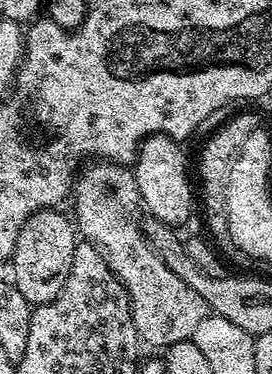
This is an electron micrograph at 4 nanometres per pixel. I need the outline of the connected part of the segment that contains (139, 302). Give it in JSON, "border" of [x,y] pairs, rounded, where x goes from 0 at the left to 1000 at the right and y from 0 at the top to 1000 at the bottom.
{"border":[[[349,430],[301,449],[298,465],[268,492],[268,532],[276,521],[272,594],[283,618],[316,647],[349,652],[368,663],[415,730],[452,754],[460,773],[482,797],[482,834],[489,837],[489,869],[504,869],[504,890],[529,920],[555,928],[610,933],[640,917],[662,917],[699,906],[710,880],[765,842],[761,810],[724,783],[607,709],[596,687],[570,674],[526,631],[518,604],[518,535],[496,460],[478,444],[449,436],[401,436],[390,430]]]}

